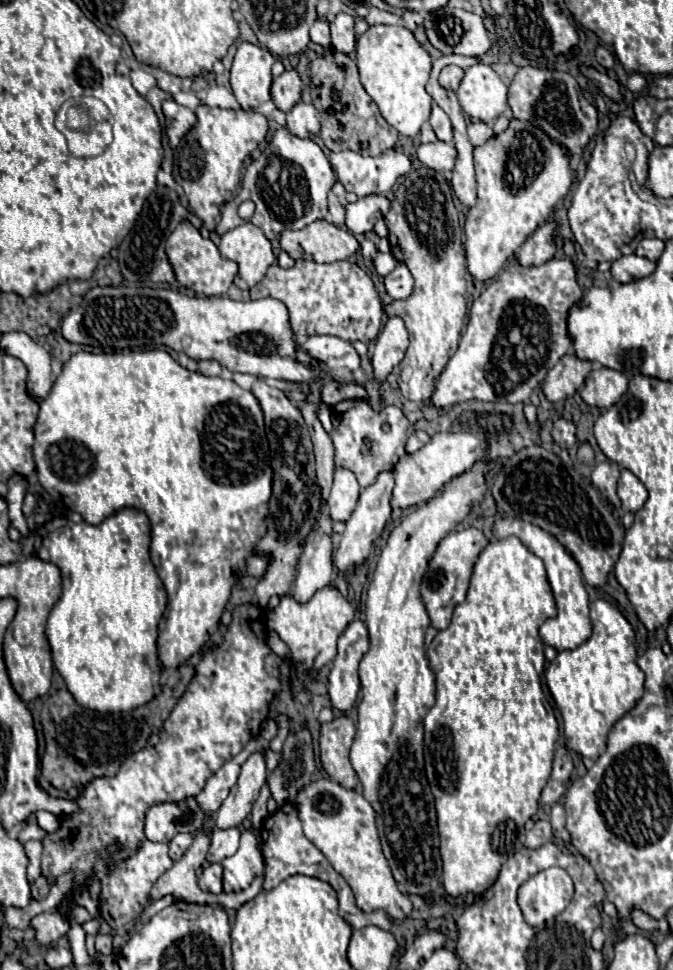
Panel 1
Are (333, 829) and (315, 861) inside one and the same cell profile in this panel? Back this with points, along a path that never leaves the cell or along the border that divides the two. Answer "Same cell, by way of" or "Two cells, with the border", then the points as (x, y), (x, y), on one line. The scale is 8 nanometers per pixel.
Two cells, with the border (293, 800), (297, 806), (306, 838), (322, 851), (322, 854), (330, 861), (334, 870), (348, 882), (348, 886), (352, 889), (355, 899)

